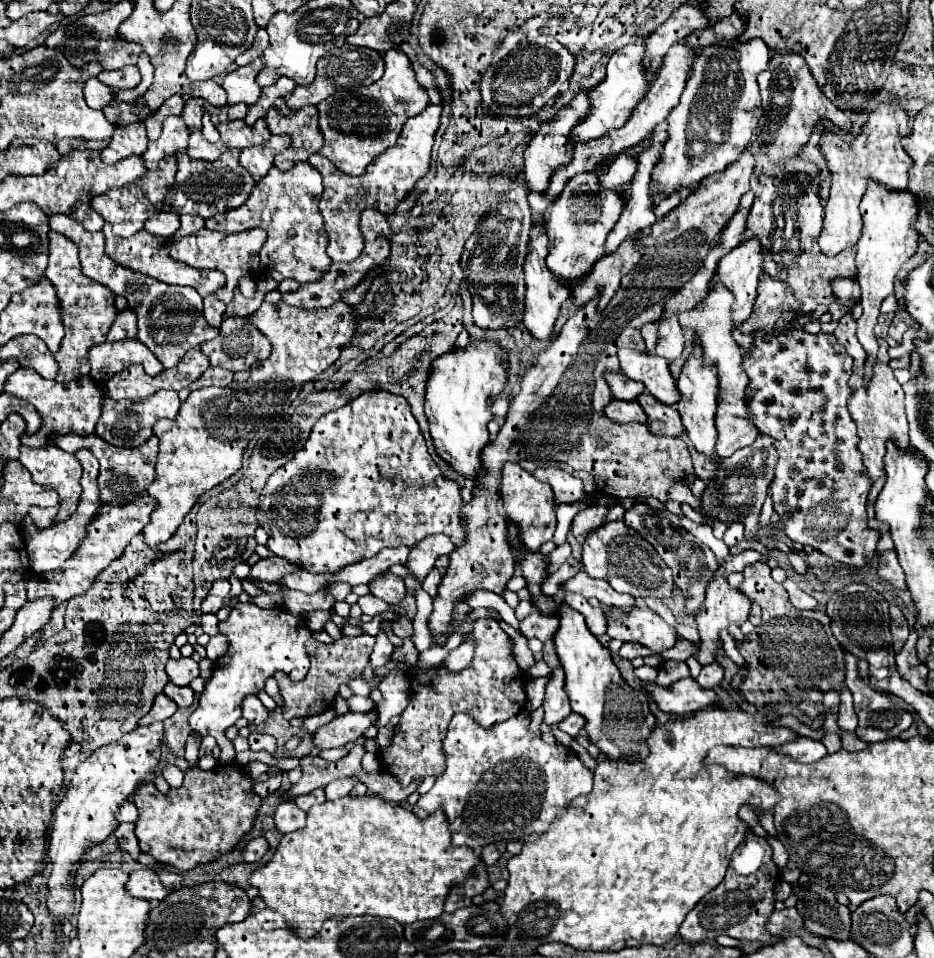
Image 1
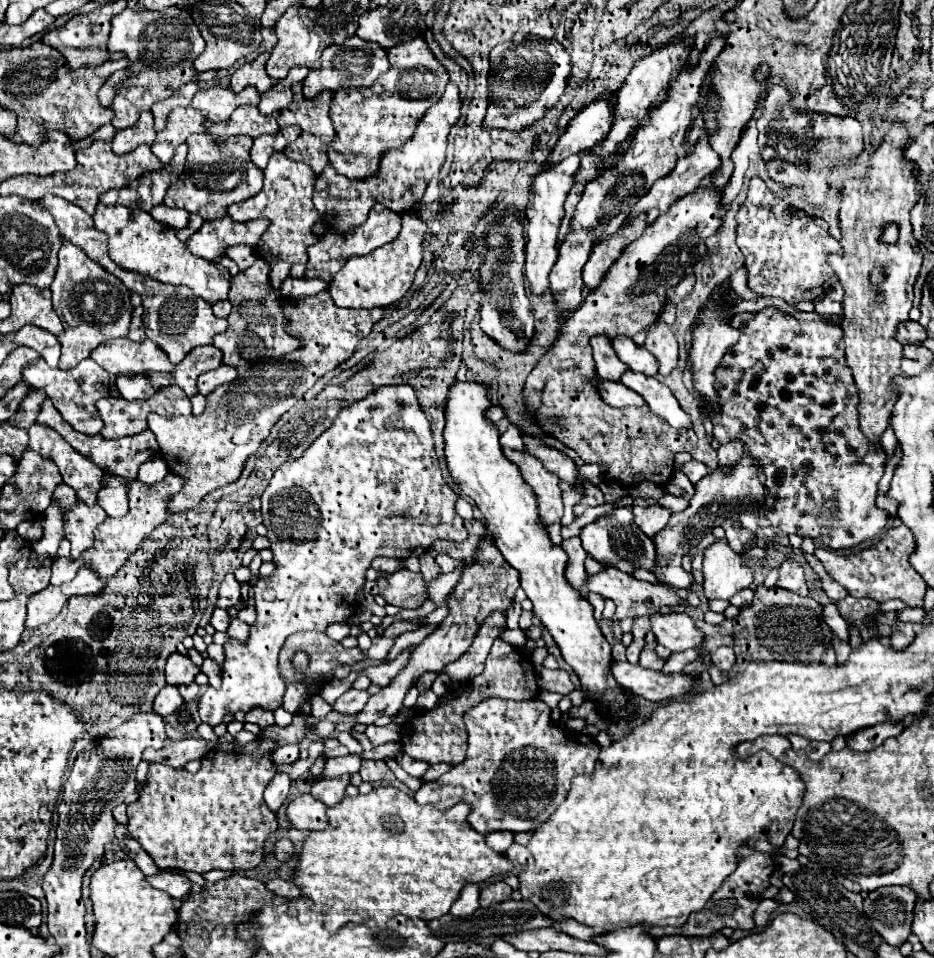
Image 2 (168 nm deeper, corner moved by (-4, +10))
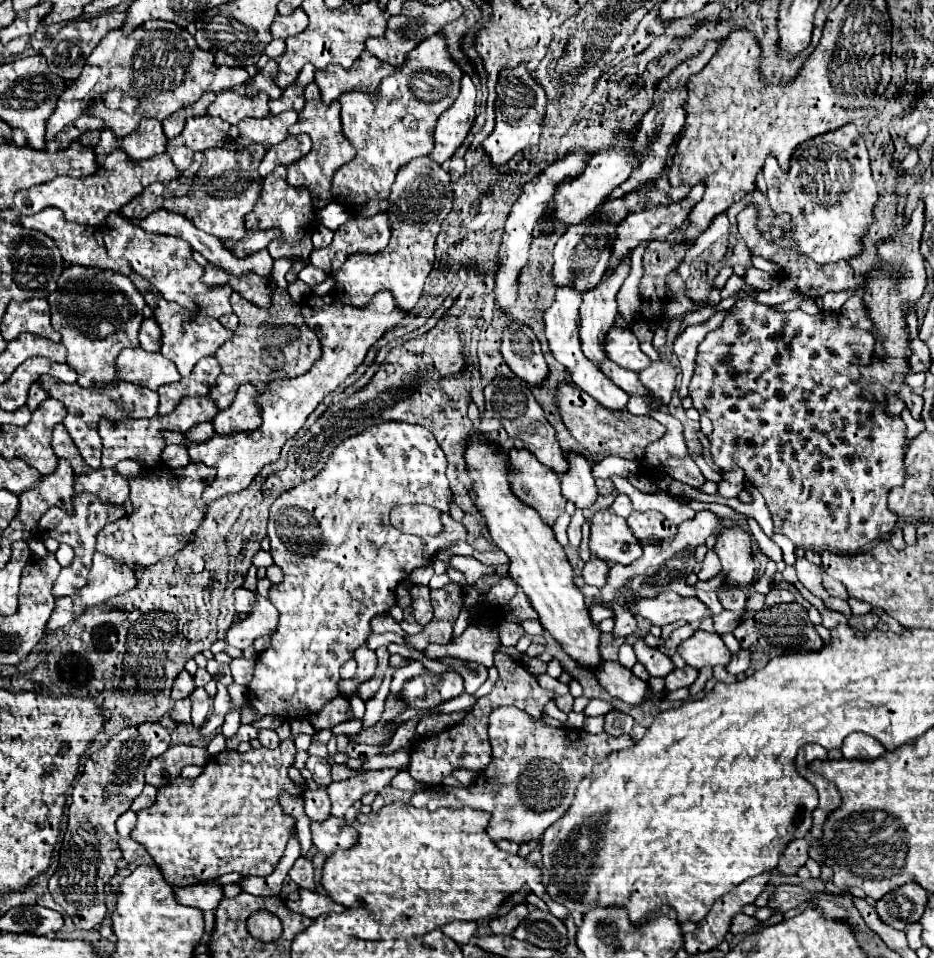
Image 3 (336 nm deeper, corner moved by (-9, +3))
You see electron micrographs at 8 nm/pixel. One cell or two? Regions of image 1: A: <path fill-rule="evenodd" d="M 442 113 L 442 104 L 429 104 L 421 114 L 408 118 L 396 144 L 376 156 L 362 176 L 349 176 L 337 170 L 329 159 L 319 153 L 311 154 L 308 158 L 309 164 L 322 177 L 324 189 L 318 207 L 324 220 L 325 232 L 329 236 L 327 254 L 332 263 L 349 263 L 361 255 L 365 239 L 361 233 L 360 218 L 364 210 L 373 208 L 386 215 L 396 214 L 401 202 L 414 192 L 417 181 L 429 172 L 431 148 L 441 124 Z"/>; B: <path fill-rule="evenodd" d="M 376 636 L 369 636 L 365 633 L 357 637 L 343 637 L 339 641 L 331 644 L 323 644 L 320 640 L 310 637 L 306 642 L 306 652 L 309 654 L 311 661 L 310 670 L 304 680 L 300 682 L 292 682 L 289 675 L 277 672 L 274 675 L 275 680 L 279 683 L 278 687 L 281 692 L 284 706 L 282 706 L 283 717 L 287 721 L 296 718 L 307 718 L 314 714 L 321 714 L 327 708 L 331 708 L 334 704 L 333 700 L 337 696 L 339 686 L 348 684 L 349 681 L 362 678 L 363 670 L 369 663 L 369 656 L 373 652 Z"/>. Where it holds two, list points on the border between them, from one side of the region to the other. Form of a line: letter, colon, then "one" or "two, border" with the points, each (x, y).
A: one
B: one

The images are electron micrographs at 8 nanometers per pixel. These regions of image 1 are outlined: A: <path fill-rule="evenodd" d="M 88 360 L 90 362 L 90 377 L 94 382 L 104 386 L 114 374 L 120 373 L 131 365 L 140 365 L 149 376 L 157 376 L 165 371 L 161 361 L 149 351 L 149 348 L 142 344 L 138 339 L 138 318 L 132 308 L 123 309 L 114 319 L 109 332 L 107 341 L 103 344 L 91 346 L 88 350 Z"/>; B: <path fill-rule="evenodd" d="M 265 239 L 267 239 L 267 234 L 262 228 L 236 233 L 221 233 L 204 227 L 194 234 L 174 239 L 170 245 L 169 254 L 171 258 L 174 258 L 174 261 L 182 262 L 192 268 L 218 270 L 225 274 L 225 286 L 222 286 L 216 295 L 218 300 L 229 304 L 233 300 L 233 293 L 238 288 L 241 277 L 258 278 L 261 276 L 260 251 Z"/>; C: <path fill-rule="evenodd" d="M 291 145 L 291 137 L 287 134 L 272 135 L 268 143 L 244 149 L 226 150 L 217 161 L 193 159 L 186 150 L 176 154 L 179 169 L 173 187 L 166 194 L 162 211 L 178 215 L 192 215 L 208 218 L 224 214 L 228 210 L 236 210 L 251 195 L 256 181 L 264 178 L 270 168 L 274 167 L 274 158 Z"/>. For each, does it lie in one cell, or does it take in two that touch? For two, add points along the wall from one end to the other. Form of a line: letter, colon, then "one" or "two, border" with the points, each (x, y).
A: two, border (137, 339), (124, 338), (119, 341), (107, 341)
B: one
C: two, border (240, 149), (239, 162), (256, 180)

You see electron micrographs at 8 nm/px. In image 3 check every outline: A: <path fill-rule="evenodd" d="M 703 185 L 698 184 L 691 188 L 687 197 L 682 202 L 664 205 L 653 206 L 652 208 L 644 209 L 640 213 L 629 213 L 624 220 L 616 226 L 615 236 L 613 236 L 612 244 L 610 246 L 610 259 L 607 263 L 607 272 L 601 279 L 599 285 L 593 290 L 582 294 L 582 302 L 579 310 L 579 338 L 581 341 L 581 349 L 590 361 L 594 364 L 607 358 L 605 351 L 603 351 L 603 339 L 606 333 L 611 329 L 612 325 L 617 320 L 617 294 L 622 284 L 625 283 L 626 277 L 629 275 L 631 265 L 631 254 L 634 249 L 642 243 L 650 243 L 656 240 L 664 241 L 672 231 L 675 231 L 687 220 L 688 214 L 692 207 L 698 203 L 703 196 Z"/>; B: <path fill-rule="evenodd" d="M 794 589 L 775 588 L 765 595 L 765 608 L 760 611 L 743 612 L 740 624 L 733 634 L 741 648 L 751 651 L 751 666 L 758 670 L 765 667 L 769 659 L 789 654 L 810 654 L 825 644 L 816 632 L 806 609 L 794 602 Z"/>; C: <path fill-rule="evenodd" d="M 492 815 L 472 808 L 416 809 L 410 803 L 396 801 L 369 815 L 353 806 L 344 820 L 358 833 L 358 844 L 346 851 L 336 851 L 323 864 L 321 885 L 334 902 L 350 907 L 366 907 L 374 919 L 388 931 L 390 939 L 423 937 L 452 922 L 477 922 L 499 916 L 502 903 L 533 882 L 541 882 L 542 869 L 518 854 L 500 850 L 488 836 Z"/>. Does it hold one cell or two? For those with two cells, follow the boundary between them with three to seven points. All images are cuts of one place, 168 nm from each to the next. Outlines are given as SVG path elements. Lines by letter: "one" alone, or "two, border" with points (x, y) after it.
A: two, border (630, 256), (627, 255), (617, 266), (607, 272)
B: two, border (793, 602), (779, 602), (765, 606)
C: one

